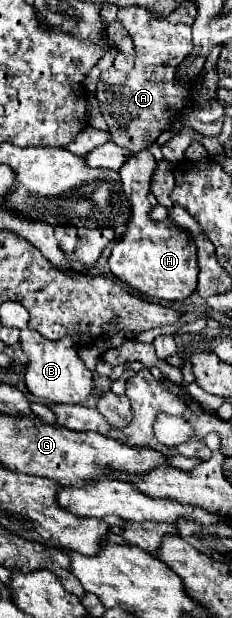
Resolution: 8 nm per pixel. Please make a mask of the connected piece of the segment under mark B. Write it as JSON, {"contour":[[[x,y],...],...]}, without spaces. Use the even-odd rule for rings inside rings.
{"contour":[[[23,329],[21,345],[29,359],[25,385],[33,397],[37,397],[41,403],[83,403],[89,399],[91,391],[95,389],[93,373],[77,357],[77,347],[73,345],[71,339],[47,341],[41,335],[37,335],[37,331]]]}

